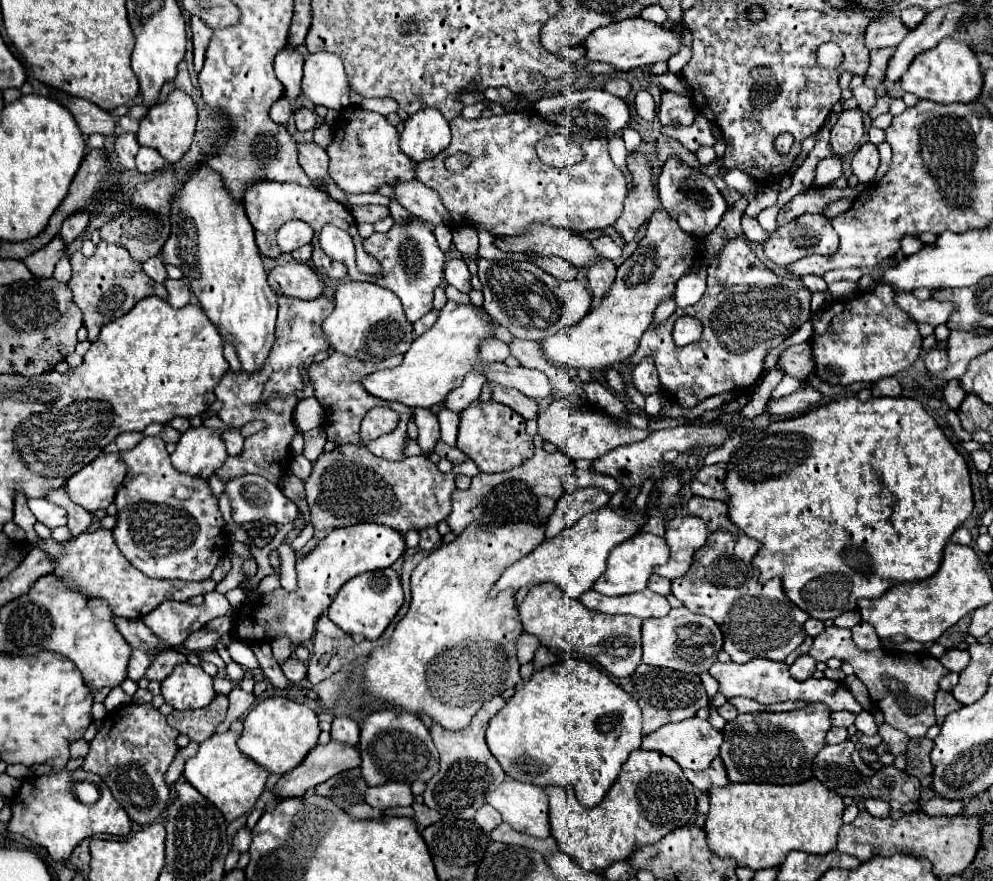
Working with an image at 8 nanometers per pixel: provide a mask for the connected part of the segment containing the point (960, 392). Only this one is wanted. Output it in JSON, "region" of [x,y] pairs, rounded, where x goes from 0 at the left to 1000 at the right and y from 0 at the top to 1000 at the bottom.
{"region":[[[960,431],[960,436],[952,436],[952,440],[950,440],[950,456],[952,456],[956,463],[964,465],[964,463],[968,461],[970,452],[972,452],[972,443],[968,440],[966,431]]]}

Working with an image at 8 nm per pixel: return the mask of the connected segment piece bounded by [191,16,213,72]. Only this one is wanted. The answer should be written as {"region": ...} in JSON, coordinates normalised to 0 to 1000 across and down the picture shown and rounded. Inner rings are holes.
{"region":[[[192,18],[192,36],[194,36],[194,61],[196,61],[196,82],[200,82],[204,77],[204,68],[206,68],[206,54],[210,50],[210,41],[215,39],[215,34],[204,27],[198,18]]]}

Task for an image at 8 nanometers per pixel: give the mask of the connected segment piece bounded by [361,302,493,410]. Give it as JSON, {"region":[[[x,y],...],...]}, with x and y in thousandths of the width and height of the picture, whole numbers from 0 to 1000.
{"region":[[[450,343],[442,354],[440,365],[426,381],[416,386],[414,395],[406,404],[404,415],[380,420],[374,427],[368,427],[364,431],[366,440],[384,454],[400,454],[414,465],[434,463],[446,456],[456,440],[464,438],[468,422],[476,415],[476,409],[480,409],[480,386],[484,386],[484,381],[496,381],[490,363],[492,356],[486,350]]]}

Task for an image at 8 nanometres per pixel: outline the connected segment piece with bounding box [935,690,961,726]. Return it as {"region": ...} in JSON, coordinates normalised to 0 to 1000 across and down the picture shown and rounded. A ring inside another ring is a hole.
{"region":[[[946,783],[946,785],[944,785],[944,792],[942,792],[944,824],[950,822],[952,813],[954,813],[956,808],[962,808],[962,806],[966,806],[966,804],[968,804],[968,799],[958,790],[958,785],[950,785],[950,783]]]}

